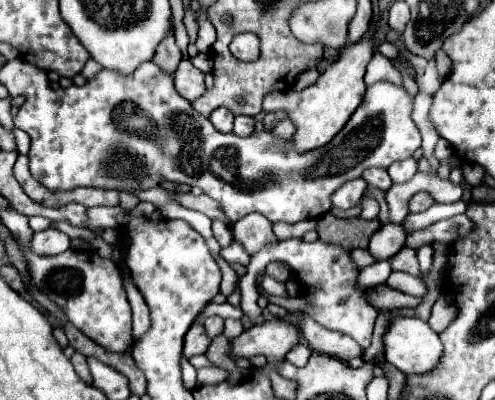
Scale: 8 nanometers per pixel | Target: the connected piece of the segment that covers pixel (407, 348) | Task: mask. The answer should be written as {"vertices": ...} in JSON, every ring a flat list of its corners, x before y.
{"vertices":[[395,318,383,342,387,362,403,374,431,372,443,352,439,334,419,318]]}

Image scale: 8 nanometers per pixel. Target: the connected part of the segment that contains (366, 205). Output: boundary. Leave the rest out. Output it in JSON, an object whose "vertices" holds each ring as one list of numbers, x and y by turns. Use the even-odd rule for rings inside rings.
{"vertices":[[364,197,361,201,362,211,359,215,361,218,373,220,378,217,380,207,375,199]]}

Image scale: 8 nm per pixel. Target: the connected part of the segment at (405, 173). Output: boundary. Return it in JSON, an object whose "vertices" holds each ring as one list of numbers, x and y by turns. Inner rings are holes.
{"vertices":[[409,158,409,160,403,160,403,162,395,162,389,166,389,176,395,184,403,184,407,180,413,178,413,174,417,172,417,160,415,158]]}

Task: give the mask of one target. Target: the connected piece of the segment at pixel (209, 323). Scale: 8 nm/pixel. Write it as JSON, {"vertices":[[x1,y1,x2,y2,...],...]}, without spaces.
{"vertices":[[211,316,211,318,207,318,205,322,205,330,207,330,207,334,213,338,215,334,219,334,219,332,223,332,223,318,219,318,219,316]]}

